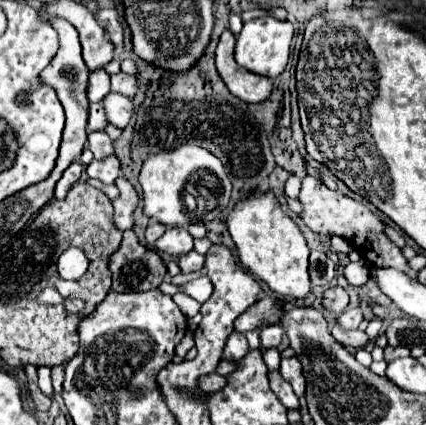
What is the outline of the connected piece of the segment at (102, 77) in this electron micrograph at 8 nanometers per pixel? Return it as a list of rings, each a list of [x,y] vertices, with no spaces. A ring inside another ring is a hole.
[[[93,71],[89,77],[89,99],[91,101],[103,101],[105,95],[111,91],[109,87],[109,75],[105,71]]]

